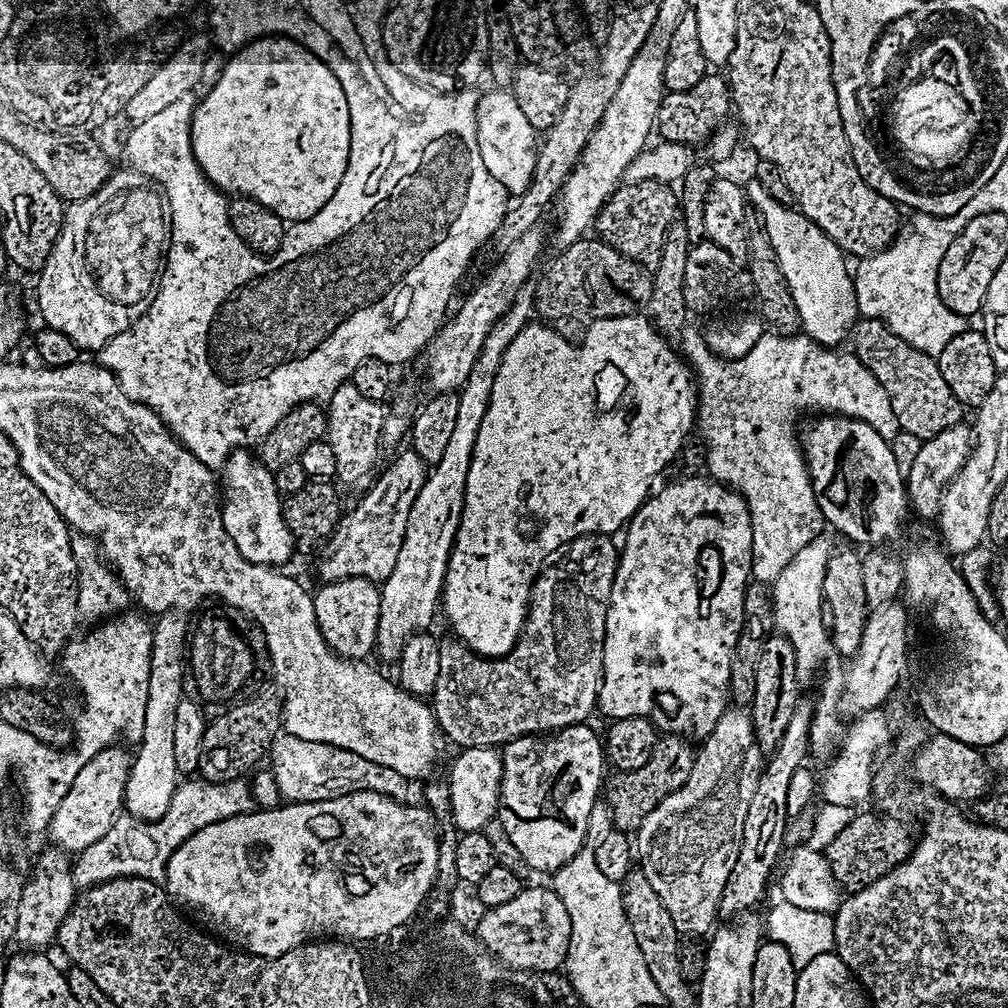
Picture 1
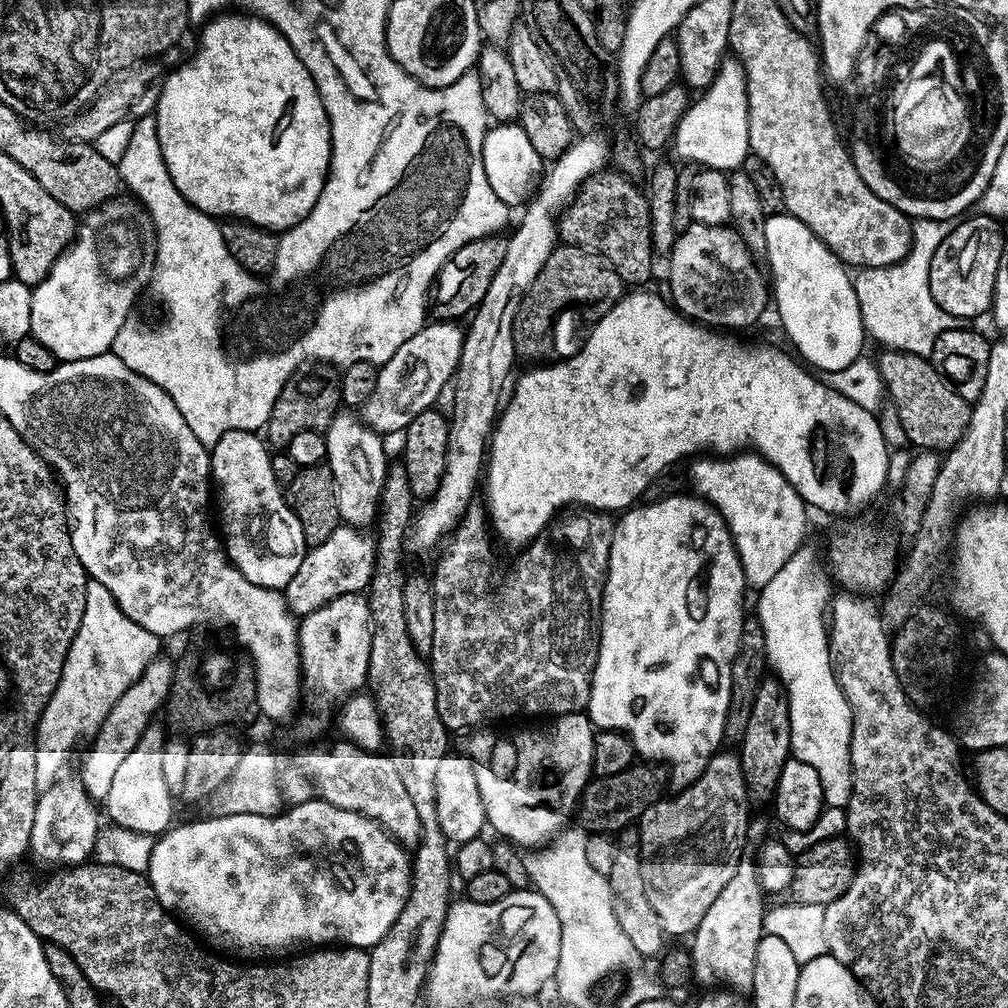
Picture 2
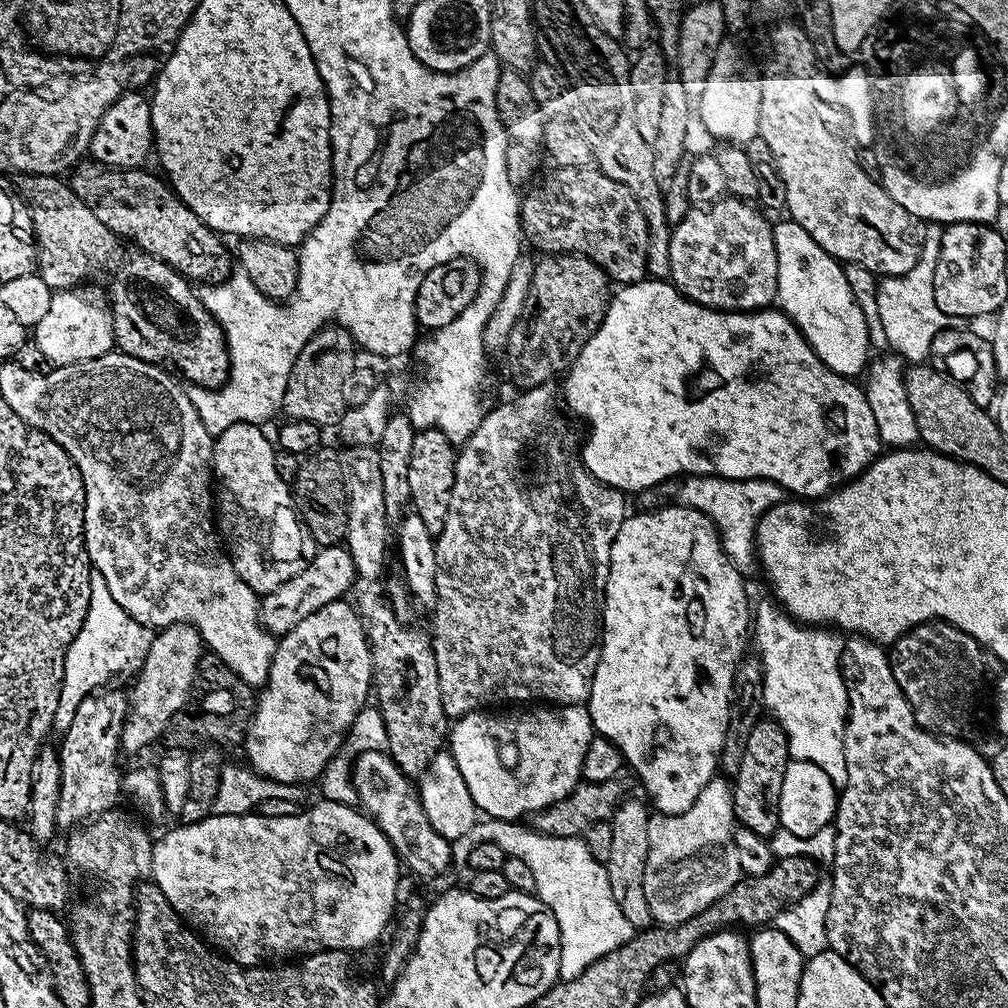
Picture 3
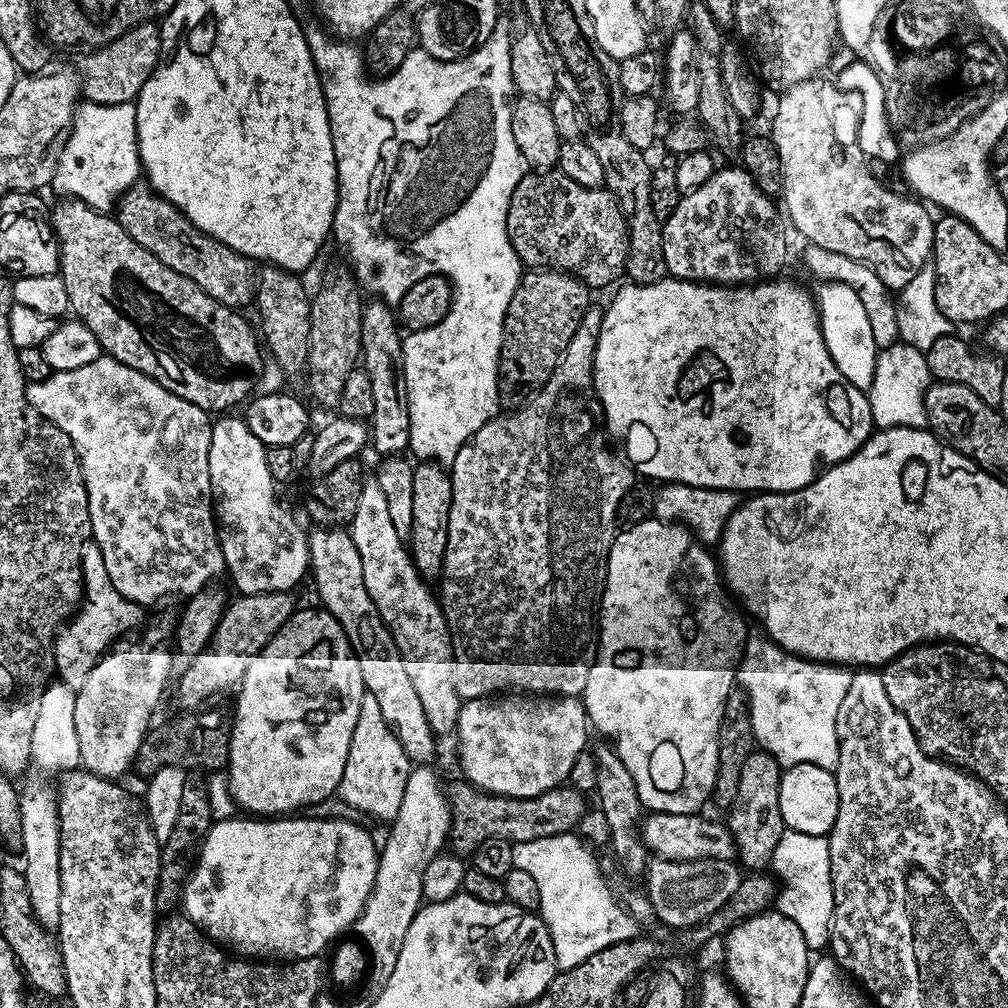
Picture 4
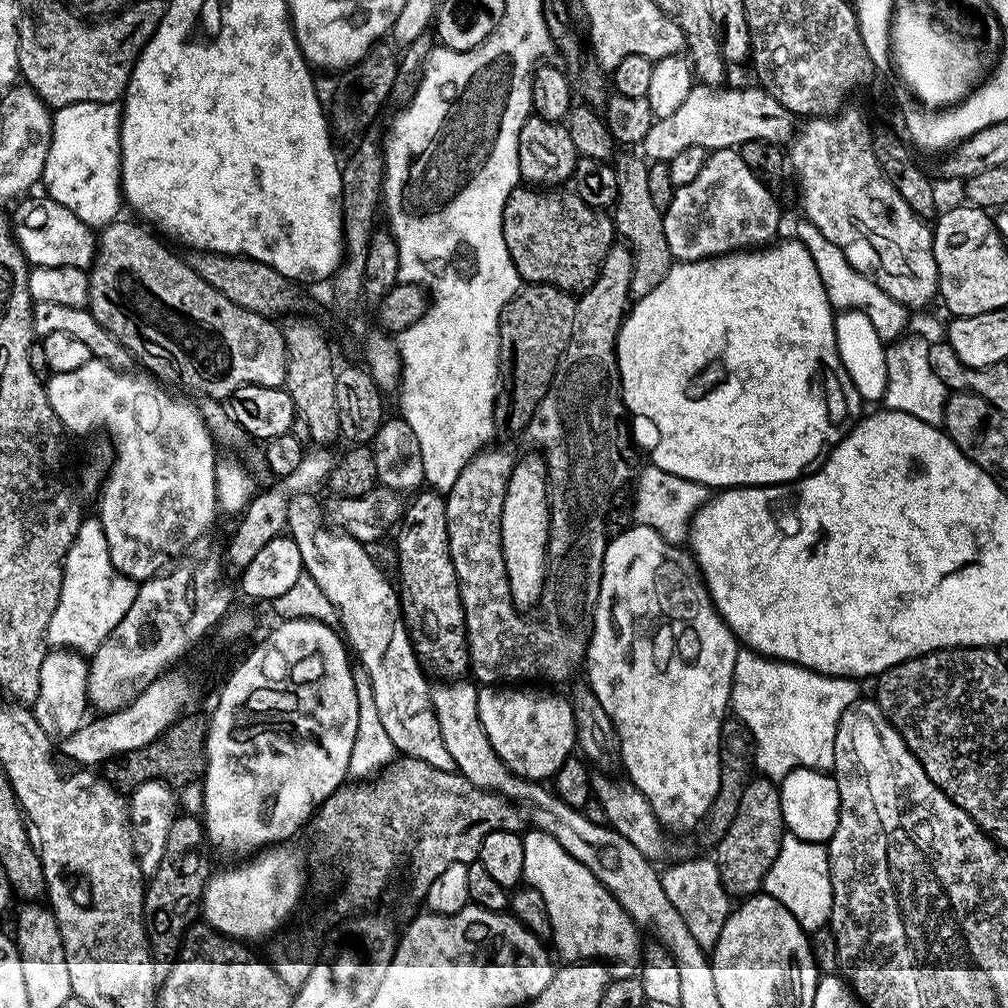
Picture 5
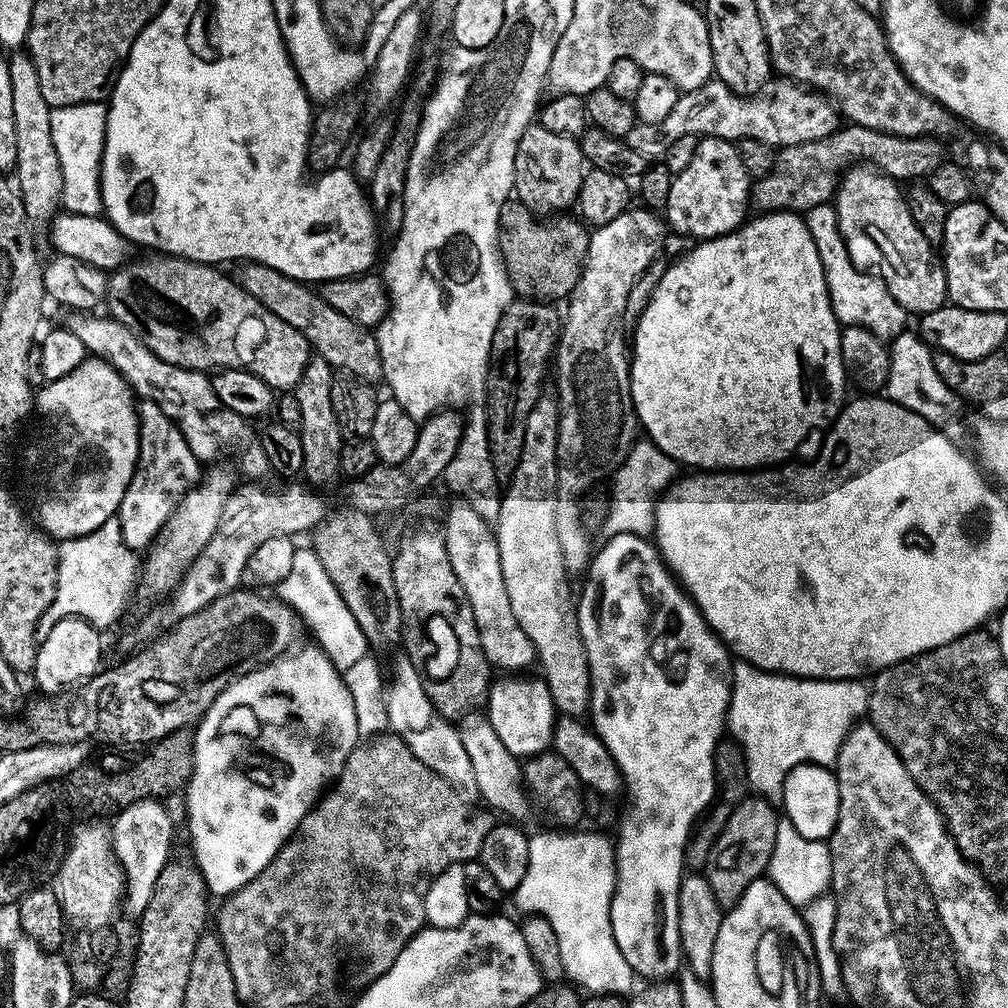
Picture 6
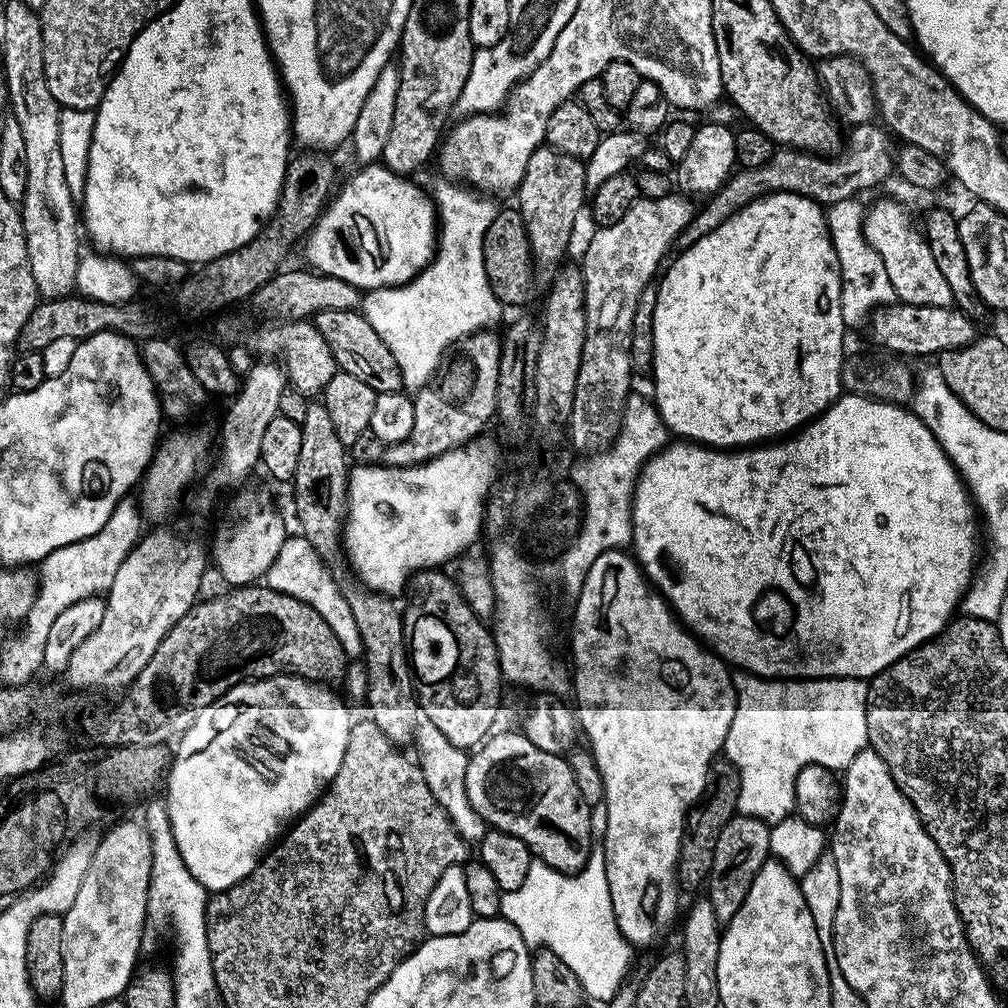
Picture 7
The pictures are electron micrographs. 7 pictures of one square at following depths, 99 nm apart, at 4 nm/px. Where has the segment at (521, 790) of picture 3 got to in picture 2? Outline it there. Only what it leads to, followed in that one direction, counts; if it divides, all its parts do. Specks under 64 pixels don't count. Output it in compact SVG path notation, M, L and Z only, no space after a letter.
M583 711L567 712L549 719L545 728L504 728L508 726L484 726L473 731L468 740L466 755L476 765L478 794L482 794L482 806L487 827L493 828L497 837L517 846L532 850L556 839L577 811L580 795L593 775L592 751L596 732L591 720Z

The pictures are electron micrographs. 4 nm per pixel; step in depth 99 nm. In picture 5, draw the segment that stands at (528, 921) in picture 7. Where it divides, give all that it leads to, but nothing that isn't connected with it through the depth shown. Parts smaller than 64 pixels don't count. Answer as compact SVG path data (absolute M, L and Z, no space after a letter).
M528 830L523 833L523 837L524 880L536 888L546 901L546 910L552 923L552 936L556 940L557 950L565 956L563 959L568 962L592 962L599 958L604 962L617 960L620 964L628 964L631 960L639 961L642 956L641 933L633 920L620 909L619 902L610 894L610 890L606 890L606 886L602 886L602 882L598 882L598 878L594 878L594 874L590 874L590 870L586 870L582 862L566 854L566 850L562 850L562 846L558 846L558 842L550 838L550 834Z

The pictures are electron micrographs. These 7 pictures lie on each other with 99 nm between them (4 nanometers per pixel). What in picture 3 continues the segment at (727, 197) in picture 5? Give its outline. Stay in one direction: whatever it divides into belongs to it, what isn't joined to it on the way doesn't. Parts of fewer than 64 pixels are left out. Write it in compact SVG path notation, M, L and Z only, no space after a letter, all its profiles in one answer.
M725 198L715 200L713 204L707 206L689 207L686 218L682 222L671 225L670 228L670 280L676 285L686 300L692 300L696 304L701 304L707 308L718 308L722 312L754 312L762 308L767 308L776 300L778 290L778 254L774 250L773 225L768 224L768 220L763 211L755 203L735 198Z

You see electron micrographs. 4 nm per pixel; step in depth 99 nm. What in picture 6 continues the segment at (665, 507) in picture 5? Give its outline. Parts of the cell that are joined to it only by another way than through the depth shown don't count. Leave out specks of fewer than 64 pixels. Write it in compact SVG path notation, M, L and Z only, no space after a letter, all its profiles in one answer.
M640 438L633 443L622 466L611 477L612 492L607 497L608 513L606 514L603 535L634 534L645 538L653 535L656 527L656 501L663 497L670 485L677 479L678 465L670 459L657 444L647 438Z

